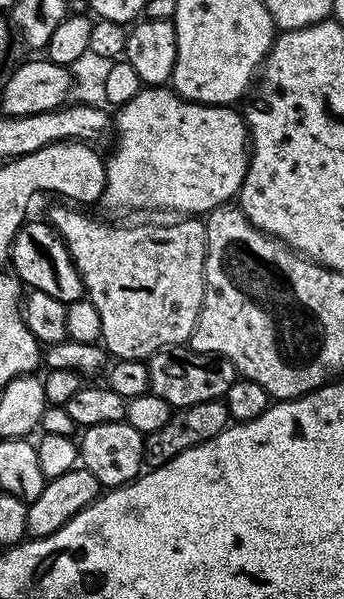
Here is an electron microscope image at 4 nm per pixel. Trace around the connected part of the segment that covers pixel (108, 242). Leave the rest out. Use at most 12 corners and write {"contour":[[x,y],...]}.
{"contour":[[48,216],[111,358],[186,345],[206,227]]}

